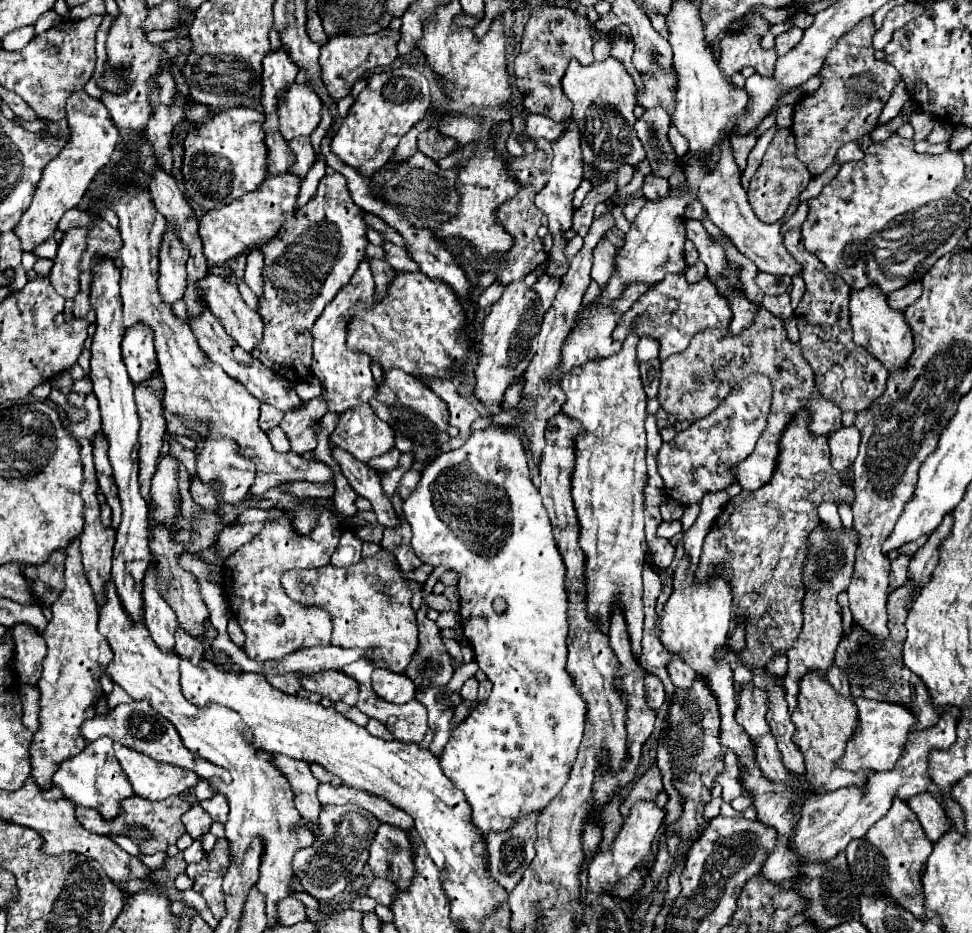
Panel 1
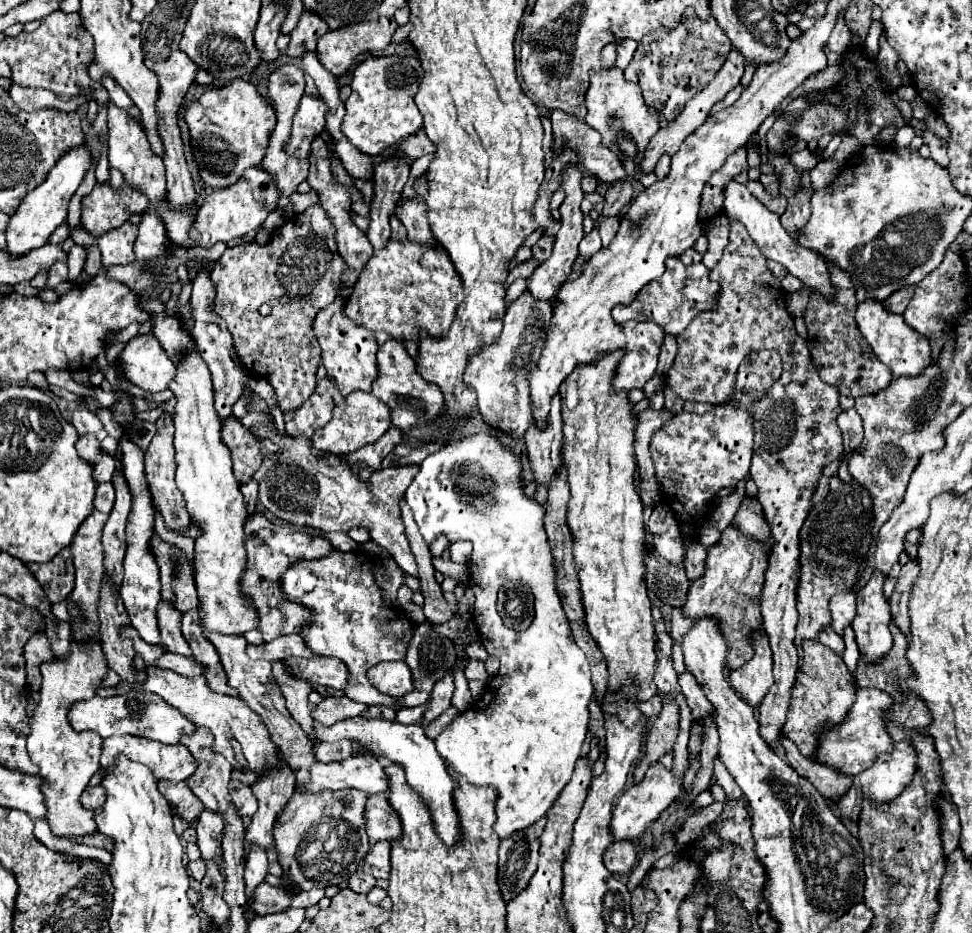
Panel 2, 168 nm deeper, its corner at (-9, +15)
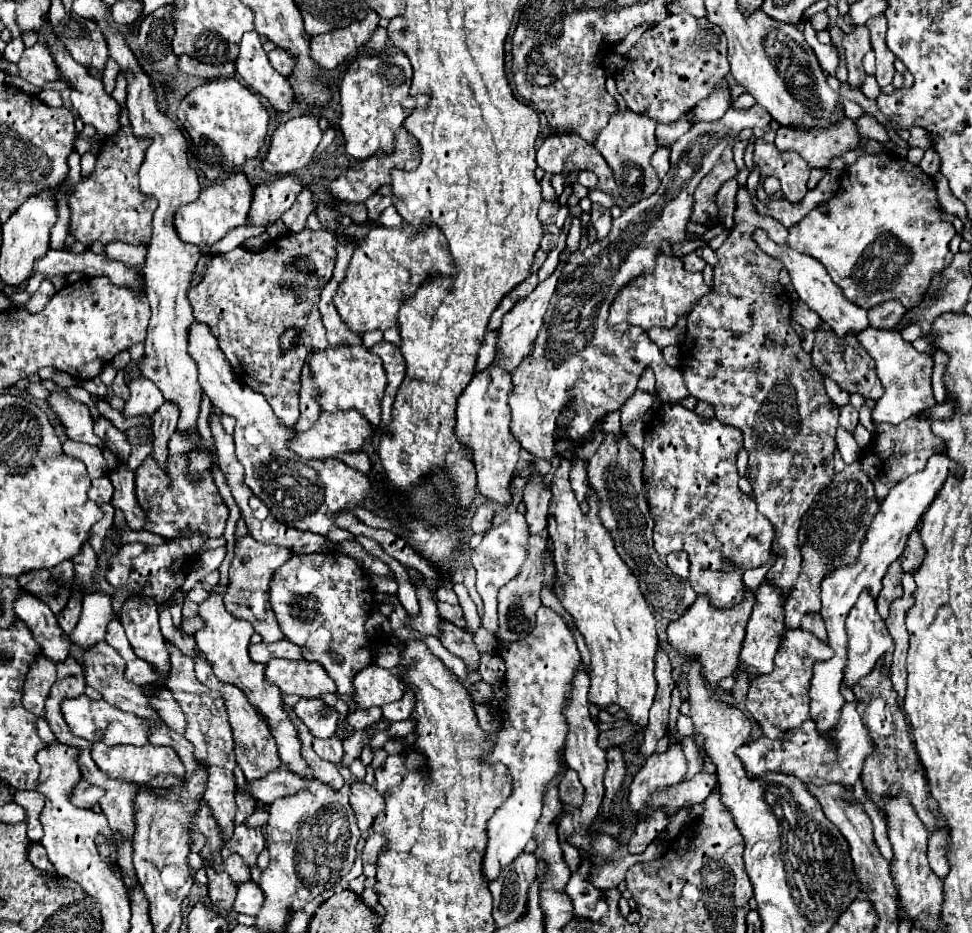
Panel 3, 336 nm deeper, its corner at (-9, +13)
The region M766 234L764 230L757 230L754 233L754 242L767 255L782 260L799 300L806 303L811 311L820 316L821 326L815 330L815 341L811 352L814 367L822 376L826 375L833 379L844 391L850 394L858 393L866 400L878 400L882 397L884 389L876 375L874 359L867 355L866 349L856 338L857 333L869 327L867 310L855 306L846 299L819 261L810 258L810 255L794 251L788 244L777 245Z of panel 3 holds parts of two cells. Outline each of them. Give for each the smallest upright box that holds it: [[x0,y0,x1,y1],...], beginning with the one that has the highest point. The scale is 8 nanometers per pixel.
[[754,230,869,338],[811,322,883,401]]

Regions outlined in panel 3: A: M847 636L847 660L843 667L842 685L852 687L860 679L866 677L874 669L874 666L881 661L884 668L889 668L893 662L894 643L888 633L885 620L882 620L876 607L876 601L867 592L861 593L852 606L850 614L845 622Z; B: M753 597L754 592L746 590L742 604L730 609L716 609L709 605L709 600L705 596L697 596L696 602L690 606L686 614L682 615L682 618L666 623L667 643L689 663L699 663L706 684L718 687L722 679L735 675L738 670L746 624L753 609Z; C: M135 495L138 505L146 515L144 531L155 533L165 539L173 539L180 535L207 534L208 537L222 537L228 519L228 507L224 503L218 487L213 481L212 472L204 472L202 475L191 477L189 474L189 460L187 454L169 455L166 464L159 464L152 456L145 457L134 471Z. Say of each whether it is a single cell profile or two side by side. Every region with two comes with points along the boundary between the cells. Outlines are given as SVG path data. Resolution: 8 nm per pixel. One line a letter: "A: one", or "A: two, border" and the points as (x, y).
A: one
B: one
C: one

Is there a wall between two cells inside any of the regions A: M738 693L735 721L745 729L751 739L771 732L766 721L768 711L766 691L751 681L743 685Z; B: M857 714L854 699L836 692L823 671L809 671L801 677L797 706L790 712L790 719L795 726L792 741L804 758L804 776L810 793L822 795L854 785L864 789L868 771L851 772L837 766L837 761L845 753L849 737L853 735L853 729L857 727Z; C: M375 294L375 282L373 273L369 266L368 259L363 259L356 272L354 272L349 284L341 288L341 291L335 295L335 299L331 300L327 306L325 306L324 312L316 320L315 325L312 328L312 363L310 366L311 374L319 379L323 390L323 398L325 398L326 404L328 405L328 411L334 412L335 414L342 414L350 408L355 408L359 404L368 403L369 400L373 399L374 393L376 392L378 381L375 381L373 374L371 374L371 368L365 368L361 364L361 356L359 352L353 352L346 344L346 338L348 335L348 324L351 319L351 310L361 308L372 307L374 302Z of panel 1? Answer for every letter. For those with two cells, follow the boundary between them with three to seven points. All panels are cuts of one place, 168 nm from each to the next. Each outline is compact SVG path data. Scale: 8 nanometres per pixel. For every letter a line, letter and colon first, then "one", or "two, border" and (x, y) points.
A: one
B: one
C: one

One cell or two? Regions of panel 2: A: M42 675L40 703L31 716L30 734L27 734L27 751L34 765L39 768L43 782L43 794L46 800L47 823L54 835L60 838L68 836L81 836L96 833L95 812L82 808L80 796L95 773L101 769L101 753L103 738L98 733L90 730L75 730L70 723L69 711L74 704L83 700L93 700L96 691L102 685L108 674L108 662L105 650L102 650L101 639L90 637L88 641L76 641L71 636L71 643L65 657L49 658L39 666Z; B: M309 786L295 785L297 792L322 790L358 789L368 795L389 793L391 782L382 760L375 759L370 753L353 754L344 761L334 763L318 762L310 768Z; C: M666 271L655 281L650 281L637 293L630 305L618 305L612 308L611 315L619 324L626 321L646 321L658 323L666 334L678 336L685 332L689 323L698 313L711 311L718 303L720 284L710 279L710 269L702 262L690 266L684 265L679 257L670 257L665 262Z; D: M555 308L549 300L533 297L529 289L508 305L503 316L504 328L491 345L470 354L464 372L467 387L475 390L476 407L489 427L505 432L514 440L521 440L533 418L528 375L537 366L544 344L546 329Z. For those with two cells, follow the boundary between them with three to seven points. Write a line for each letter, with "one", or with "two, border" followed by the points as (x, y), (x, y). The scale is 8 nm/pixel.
A: one
B: one
C: one
D: one

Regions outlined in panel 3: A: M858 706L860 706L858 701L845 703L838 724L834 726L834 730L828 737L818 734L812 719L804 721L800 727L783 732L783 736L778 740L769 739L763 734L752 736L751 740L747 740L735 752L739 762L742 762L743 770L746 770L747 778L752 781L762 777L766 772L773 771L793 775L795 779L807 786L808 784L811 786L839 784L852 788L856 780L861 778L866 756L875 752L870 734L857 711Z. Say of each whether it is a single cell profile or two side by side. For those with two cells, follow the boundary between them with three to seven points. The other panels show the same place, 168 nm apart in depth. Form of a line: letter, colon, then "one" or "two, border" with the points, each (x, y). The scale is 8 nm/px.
A: one

